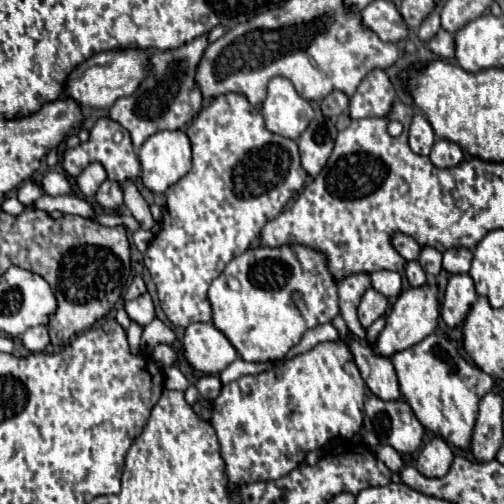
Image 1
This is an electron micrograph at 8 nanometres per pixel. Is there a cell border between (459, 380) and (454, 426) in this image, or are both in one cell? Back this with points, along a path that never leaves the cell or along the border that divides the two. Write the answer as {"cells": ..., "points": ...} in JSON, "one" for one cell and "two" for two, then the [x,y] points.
{"cells":"one","points":[[446,400]]}

